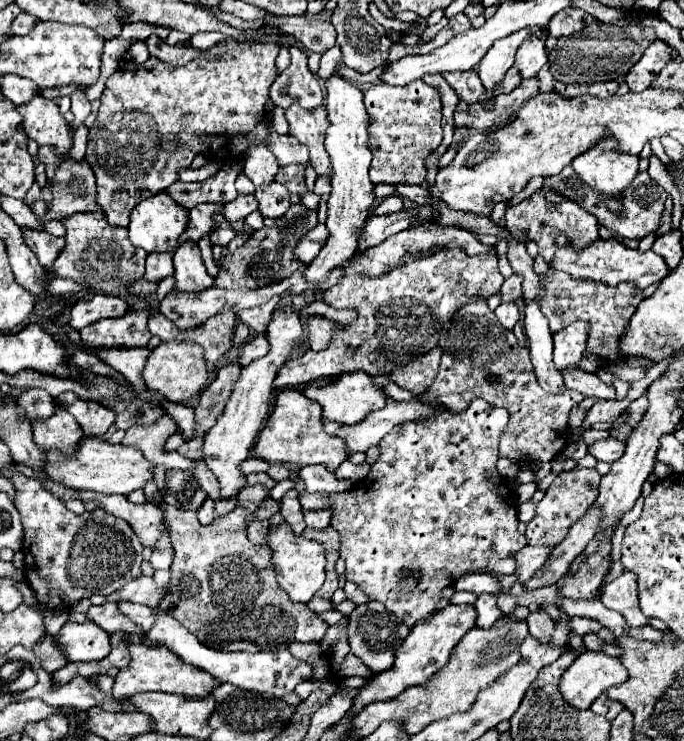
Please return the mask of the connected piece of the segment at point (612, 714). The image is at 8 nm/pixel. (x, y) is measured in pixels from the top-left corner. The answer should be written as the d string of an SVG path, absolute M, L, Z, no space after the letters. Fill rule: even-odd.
M605 693L599 697L599 701L595 701L595 703L591 705L591 711L593 711L593 713L599 713L599 715L603 715L603 717L607 717L607 721L613 721L623 709L625 709L625 707L623 707L621 703L611 701Z

